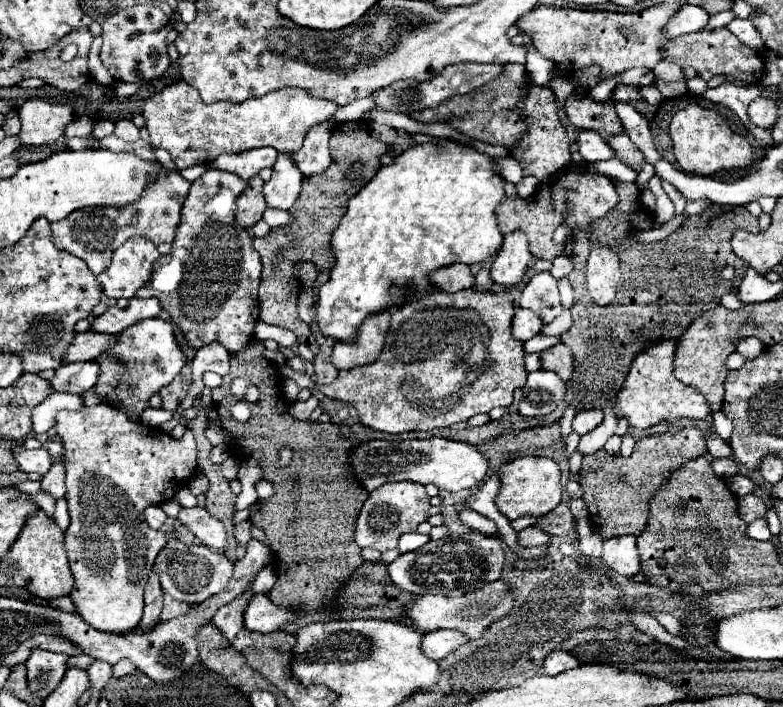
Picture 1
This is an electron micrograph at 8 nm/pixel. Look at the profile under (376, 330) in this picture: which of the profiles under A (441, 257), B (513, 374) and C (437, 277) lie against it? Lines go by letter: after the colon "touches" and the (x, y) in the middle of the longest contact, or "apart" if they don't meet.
A: touches (360, 325)
B: touches (380, 351)
C: apart

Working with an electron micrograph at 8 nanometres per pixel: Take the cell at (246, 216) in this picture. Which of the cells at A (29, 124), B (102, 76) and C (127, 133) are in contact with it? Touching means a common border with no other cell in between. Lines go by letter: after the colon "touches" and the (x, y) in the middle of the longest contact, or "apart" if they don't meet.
A: apart
B: apart
C: apart

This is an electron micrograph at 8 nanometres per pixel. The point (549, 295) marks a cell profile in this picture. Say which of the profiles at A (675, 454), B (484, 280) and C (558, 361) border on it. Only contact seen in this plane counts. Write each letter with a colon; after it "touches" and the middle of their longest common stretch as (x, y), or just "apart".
A: apart
B: apart
C: apart

